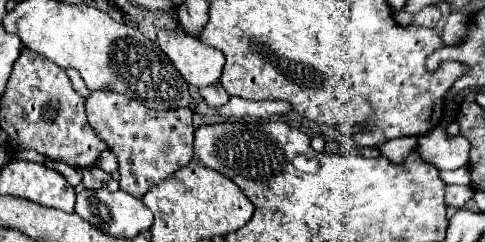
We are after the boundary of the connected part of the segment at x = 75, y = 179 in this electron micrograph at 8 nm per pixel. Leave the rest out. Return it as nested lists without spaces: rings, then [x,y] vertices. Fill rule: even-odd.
[[[47,160],[45,162],[49,168],[53,168],[53,170],[57,170],[71,186],[77,186],[77,184],[81,184],[81,180],[83,180],[83,170],[79,170],[79,168],[75,168],[75,166],[69,166],[69,164],[63,164],[63,162],[53,162],[53,160]]]

